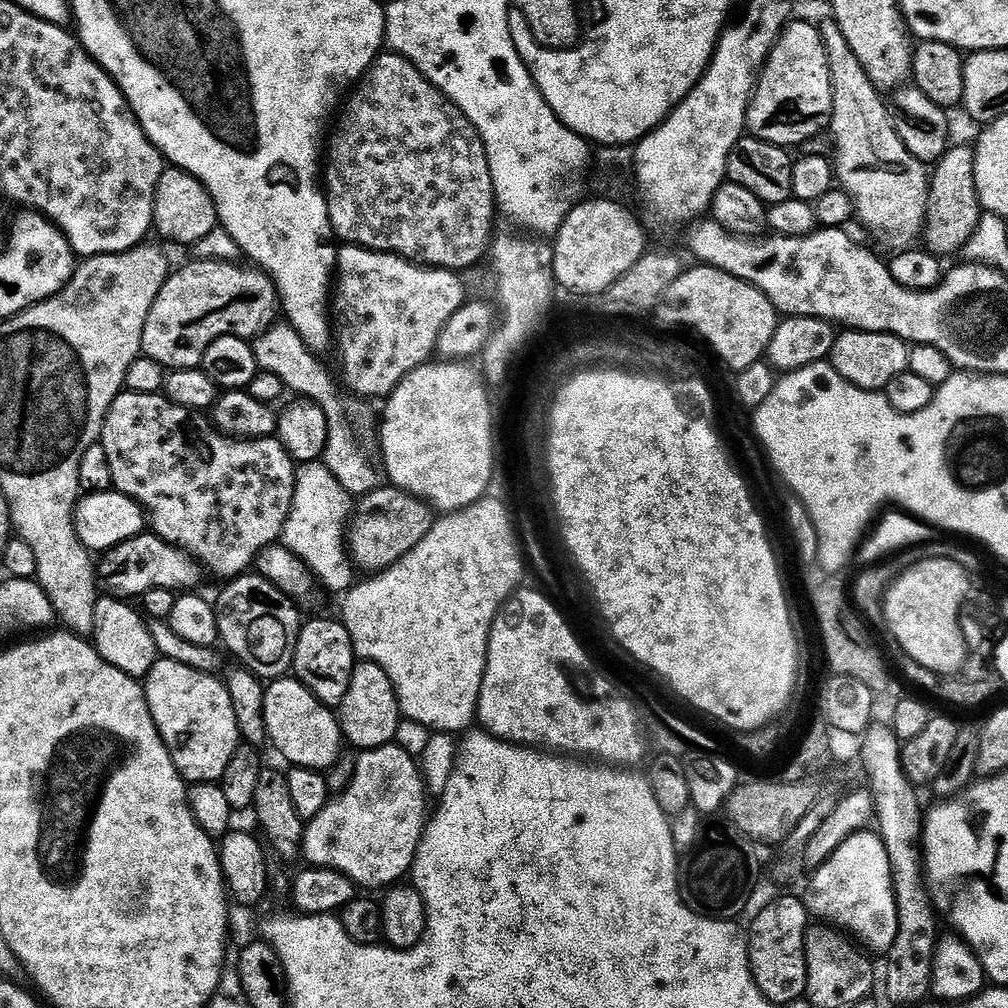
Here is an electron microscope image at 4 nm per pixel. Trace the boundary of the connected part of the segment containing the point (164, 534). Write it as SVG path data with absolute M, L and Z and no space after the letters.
M125 390L114 398L114 402L106 414L99 443L104 445L106 458L110 458L112 488L117 492L126 494L144 509L151 531L160 539L165 540L167 544L173 544L175 548L185 552L197 565L199 565L198 563L205 564L214 575L221 576L221 581L227 582L236 579L237 576L245 575L255 565L256 558L260 555L261 550L269 548L283 537L286 518L290 514L290 506L294 502L298 464L279 438L272 436L233 438L221 431L209 417L207 420L204 416L207 415L193 414L181 404L175 404L169 400L164 394L138 394Z

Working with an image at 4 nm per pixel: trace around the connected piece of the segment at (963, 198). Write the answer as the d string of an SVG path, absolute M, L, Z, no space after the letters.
M969 145L949 147L942 159L937 160L930 172L928 206L924 210L923 247L932 255L947 258L963 253L978 226L982 209L976 189L976 149Z

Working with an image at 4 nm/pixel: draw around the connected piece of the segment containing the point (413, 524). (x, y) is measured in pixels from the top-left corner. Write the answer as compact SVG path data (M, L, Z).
M377 486L355 505L350 520L350 556L357 569L365 568L368 574L379 574L394 566L426 534L434 523L434 509L425 499L413 496L395 486Z

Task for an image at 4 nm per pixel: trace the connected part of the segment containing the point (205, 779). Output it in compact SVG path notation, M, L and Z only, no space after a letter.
M160 658L147 674L144 695L180 777L188 784L215 784L221 780L242 743L225 681L182 666L182 662Z

